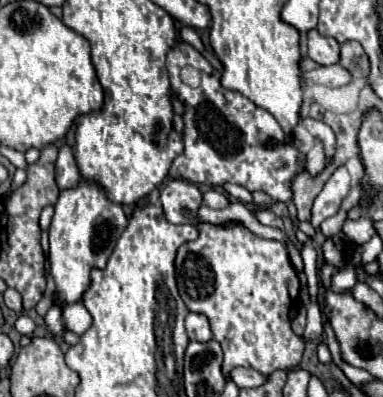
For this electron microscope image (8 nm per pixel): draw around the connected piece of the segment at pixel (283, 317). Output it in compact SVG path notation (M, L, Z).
M228 221L228 227L216 223L198 223L198 239L184 243L176 257L176 281L178 291L186 307L194 313L208 317L216 341L224 349L222 373L230 379L230 371L236 367L252 367L260 373L272 373L276 369L290 371L302 361L304 341L292 331L292 293L290 285L300 287L296 271L290 263L288 251L280 241L264 239L252 233L240 221Z

